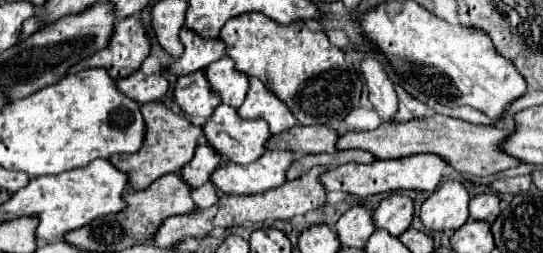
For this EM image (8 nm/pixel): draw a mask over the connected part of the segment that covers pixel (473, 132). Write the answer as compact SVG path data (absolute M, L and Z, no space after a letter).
M434 113L432 117L424 119L410 119L406 123L386 123L380 125L374 131L348 131L336 141L336 149L362 149L372 153L376 159L398 159L408 157L416 153L434 153L442 157L450 167L454 167L460 173L470 175L494 175L504 169L520 165L520 161L510 159L510 155L502 155L500 141L508 137L510 131L498 129L498 127L486 127L486 125L472 125L468 121L446 117Z

